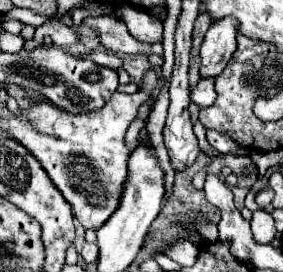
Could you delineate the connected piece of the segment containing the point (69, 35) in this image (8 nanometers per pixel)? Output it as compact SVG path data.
M51 21L36 28L35 37L24 44L26 51L32 51L41 45L43 38L49 36L52 42L61 47L67 47L79 41L79 35L72 28Z

